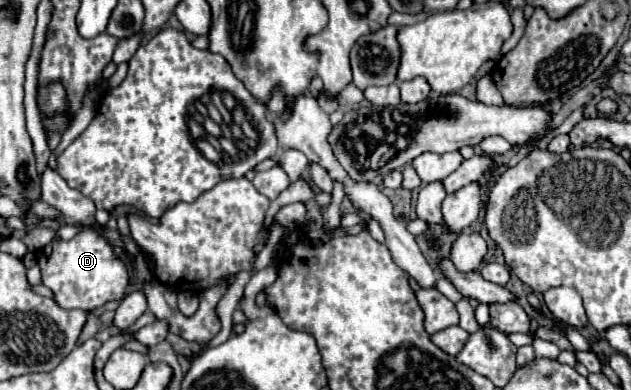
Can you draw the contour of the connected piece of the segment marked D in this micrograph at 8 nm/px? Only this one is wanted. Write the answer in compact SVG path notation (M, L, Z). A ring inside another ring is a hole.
M80 231L70 241L52 241L36 251L42 269L42 283L54 291L54 301L64 309L92 311L108 301L122 301L128 287L128 271L112 253L108 241L94 231Z

